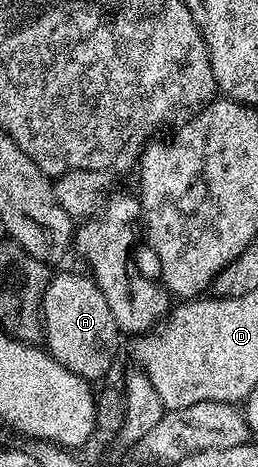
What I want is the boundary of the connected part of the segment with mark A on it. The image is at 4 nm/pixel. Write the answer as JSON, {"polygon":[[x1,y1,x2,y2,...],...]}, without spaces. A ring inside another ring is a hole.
{"polygon":[[60,272,57,276,55,273,49,279,40,311,44,317,42,340,48,355,66,366,66,370,86,381,97,382,111,370,122,333,114,322,114,314,110,314,106,294,102,294,91,275,81,272]]}

